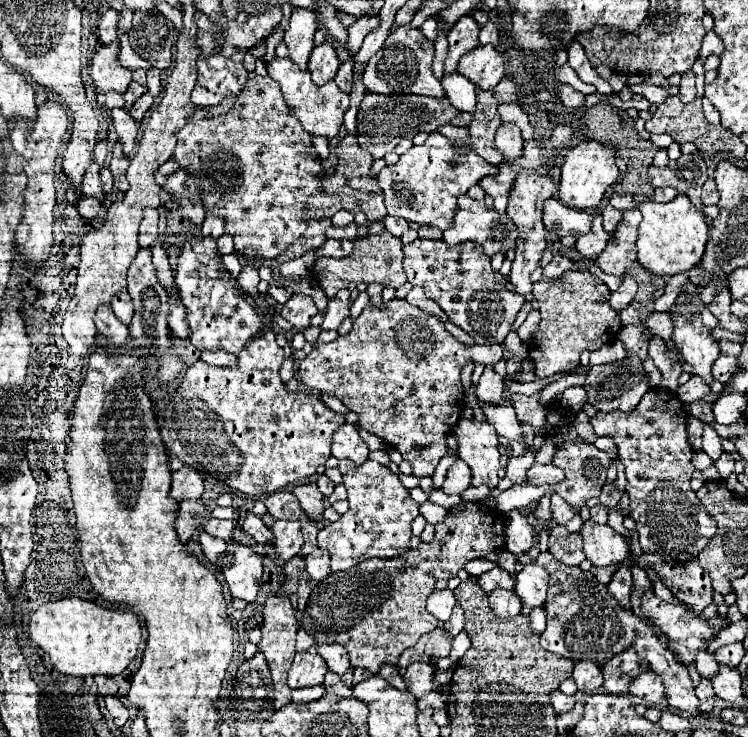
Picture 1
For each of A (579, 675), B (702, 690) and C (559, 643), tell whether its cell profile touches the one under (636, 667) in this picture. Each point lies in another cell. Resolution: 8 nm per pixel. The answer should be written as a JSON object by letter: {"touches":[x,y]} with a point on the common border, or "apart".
{"A":{"touches":[602,677]},"B":"apart","C":{"touches":[635,651]}}

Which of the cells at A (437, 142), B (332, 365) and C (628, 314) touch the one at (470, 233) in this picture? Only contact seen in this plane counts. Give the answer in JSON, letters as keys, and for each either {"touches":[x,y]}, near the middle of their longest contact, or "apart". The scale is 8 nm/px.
{"A":{"touches":[455,213]},"B":"apart","C":"apart"}

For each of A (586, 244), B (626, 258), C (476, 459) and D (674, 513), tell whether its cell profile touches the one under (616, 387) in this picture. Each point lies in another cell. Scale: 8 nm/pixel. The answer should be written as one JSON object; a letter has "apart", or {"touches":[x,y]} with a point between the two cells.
{"A":"apart","B":"apart","C":"apart","D":{"touches":[625,411]}}

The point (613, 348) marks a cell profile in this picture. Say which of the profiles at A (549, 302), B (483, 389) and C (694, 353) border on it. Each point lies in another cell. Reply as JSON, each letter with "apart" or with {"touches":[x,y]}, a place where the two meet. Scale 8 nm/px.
{"A":{"touches":[603,344]},"B":"apart","C":"apart"}

